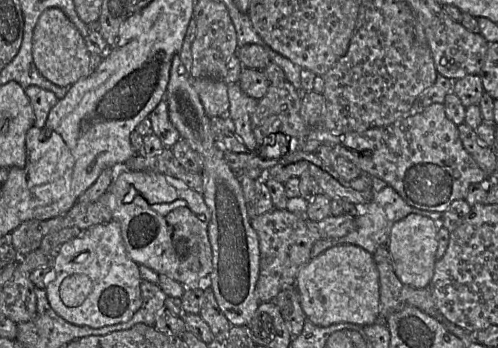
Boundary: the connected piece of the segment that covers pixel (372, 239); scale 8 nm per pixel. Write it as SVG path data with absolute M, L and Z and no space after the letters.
M389 185L382 188L377 188L374 191L373 197L369 203L363 206L359 213L355 216L355 228L350 233L340 238L319 239L314 243L311 249L310 257L314 258L328 248L344 244L355 245L365 249L371 254L374 254L378 247L387 245L393 225L409 214L417 214L428 217L436 223L438 228L443 227L441 222L441 212L426 211L409 206Z

